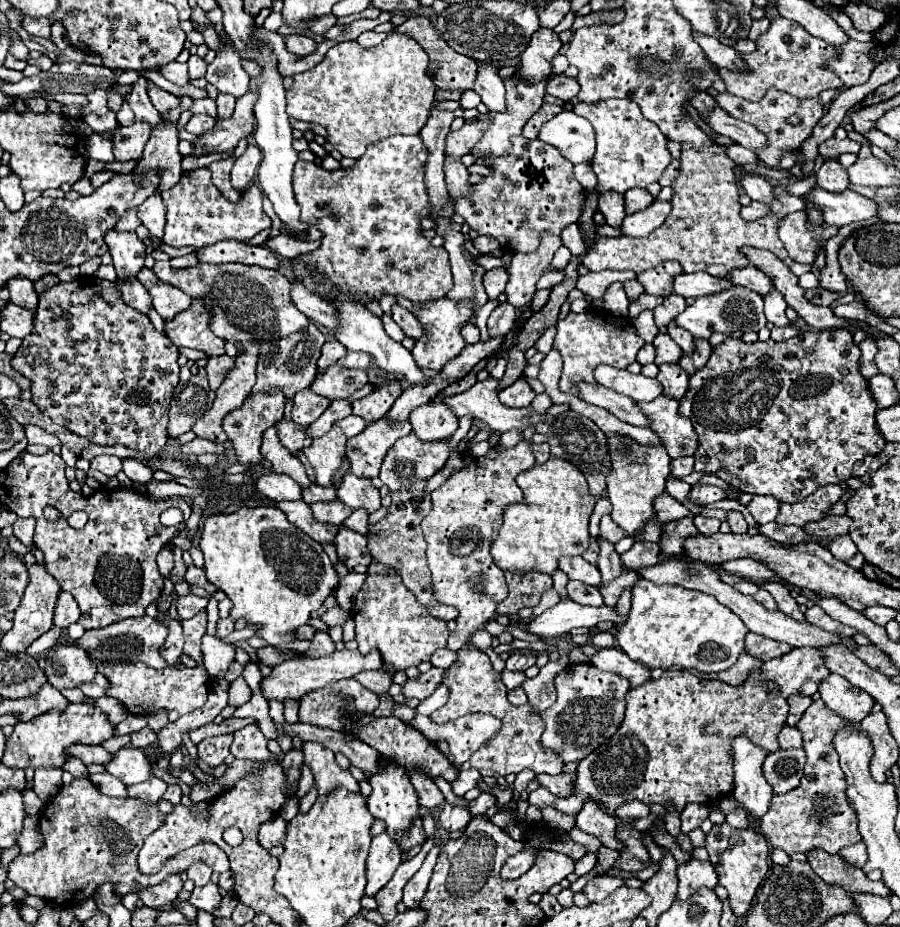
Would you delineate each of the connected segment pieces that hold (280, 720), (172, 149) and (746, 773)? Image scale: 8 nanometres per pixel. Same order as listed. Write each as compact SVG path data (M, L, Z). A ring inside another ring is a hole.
M277 700L269 701L269 715L273 719L273 722L275 723L278 737L285 735L283 731L284 723L283 706L284 706L283 702Z
M181 97L181 105L177 109L173 109L171 113L163 115L165 123L161 127L157 127L143 151L143 157L139 159L137 167L133 169L133 177L135 181L139 181L139 177L143 177L143 173L147 173L147 169L163 169L163 173L159 175L159 193L167 191L171 187L175 187L175 183L181 179L183 169L181 169L181 153L177 149L177 137L175 137L175 121L179 117L181 111L189 109L193 103L190 97Z
M739 735L735 741L735 789L733 797L751 815L761 817L771 803L773 789L765 781L761 765L767 757L763 749L753 745L747 737Z

